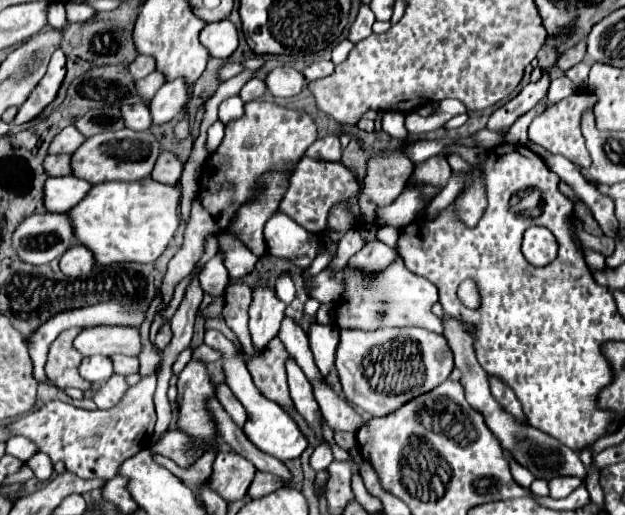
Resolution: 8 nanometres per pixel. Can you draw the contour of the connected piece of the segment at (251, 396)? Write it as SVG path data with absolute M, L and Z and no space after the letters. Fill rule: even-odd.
M206 330L206 340L204 340L204 342L224 354L222 360L226 384L230 386L230 390L234 392L234 396L236 396L236 398L246 406L246 410L248 410L248 422L246 422L246 426L244 426L244 432L246 432L246 436L250 438L250 442L252 442L256 448L260 448L262 452L266 452L266 454L270 454L270 456L274 456L274 458L278 458L278 460L282 460L282 462L292 460L292 458L298 458L298 456L306 450L306 446L308 446L306 436L300 432L298 424L292 420L292 416L290 416L280 404L276 404L276 402L272 402L272 400L268 400L266 396L260 394L260 390L258 390L258 388L254 386L254 382L252 382L250 372L246 370L246 364L242 362L242 358L240 358L238 352L234 350L234 344L232 344L228 338L224 338L224 334L218 332L218 330Z

